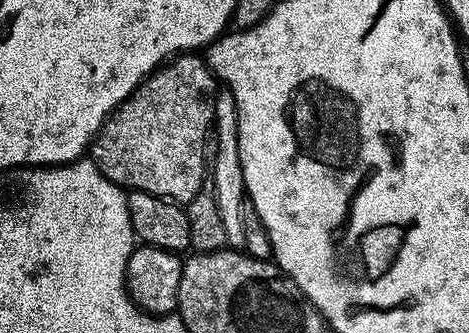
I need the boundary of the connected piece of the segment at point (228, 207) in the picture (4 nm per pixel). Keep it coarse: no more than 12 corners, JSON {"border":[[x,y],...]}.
{"border":[[215,94],[209,185],[230,248],[247,241],[239,102]]}

